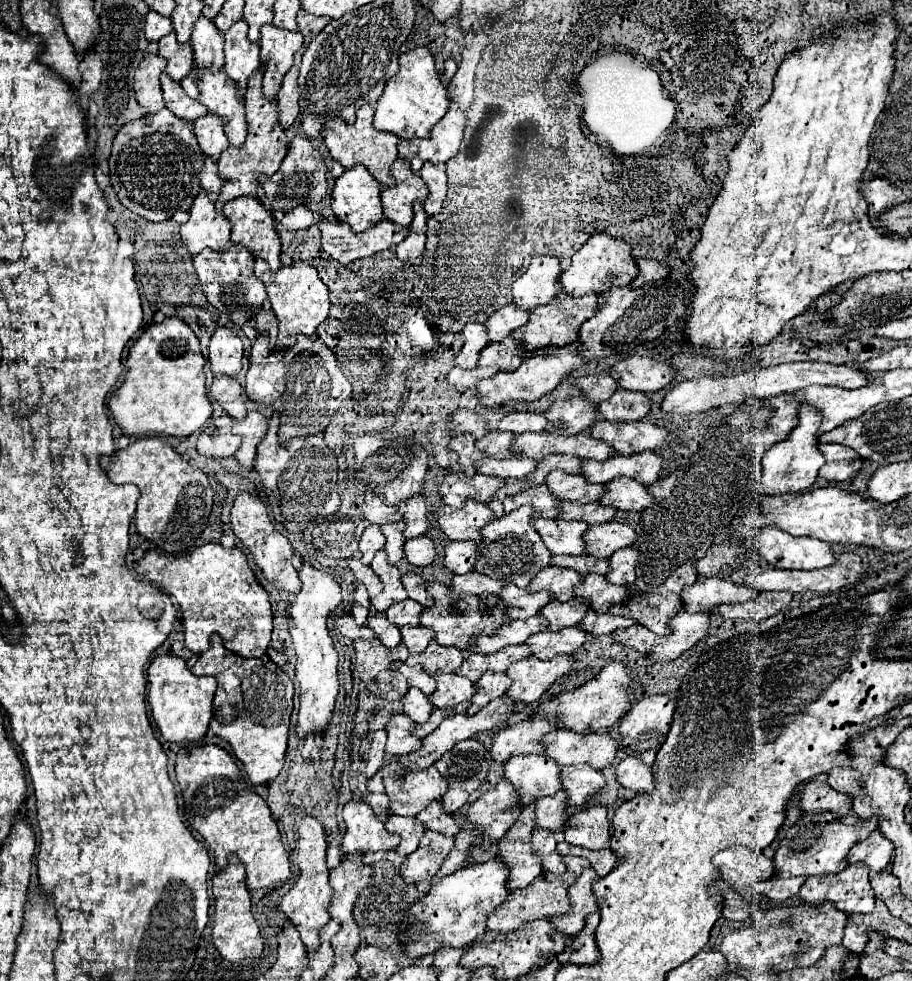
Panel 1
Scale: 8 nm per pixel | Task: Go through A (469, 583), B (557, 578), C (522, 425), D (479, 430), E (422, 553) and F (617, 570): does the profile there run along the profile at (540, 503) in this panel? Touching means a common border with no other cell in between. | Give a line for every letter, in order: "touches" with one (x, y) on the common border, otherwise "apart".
A: apart
B: apart
C: apart
D: apart
E: apart
F: apart

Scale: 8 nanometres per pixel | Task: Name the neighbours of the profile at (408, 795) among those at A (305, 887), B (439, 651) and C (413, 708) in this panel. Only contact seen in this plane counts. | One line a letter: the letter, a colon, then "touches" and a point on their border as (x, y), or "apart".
A: apart
B: apart
C: apart

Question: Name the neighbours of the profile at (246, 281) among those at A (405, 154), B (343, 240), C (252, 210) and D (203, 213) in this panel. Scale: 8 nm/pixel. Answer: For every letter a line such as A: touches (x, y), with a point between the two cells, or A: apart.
A: apart
B: apart
C: touches (246, 248)
D: touches (213, 249)

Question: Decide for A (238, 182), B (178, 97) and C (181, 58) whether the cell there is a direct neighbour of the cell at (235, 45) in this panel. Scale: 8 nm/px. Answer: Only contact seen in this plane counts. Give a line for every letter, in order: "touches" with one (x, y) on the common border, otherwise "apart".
A: touches (248, 80)
B: apart
C: apart

